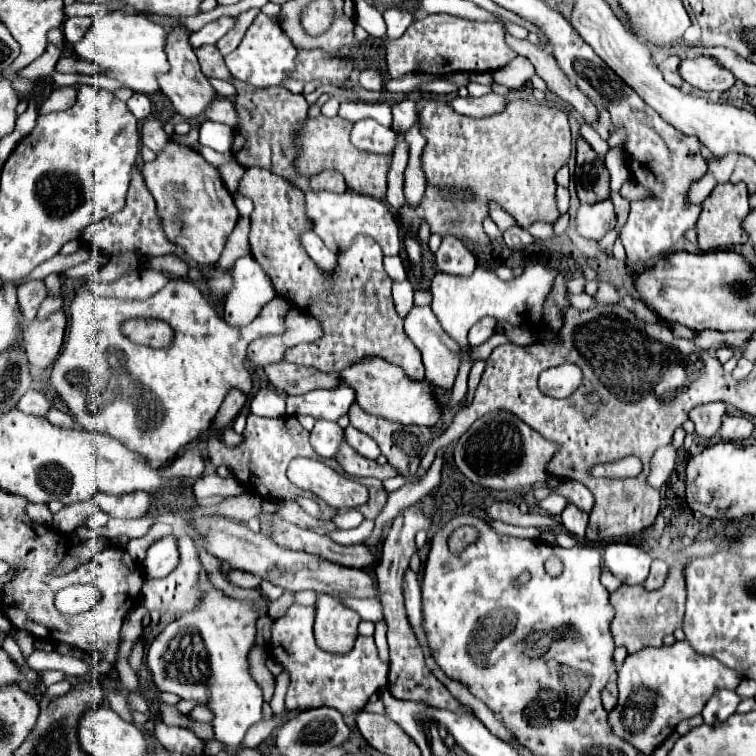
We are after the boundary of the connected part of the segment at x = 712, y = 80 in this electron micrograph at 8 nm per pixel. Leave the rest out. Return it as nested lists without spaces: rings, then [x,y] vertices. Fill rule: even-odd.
[[[702,56],[696,60],[682,60],[680,76],[692,88],[702,92],[726,92],[736,84],[736,76],[710,56]]]

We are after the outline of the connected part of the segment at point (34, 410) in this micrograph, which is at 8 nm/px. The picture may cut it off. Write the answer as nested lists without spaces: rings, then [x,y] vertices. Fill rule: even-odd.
[[[28,390],[18,402],[18,410],[38,416],[38,418],[46,418],[50,408],[52,404],[46,400],[46,397],[34,390]]]

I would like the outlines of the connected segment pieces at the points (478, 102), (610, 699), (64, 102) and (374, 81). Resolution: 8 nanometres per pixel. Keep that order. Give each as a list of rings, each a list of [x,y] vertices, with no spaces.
[[[486,94],[486,96],[480,96],[480,98],[472,98],[472,96],[460,98],[460,96],[458,96],[458,98],[454,98],[454,100],[450,102],[450,106],[452,106],[458,114],[480,118],[480,116],[498,114],[500,110],[504,110],[506,98],[500,96],[500,94]]]
[[[612,680],[612,682],[608,682],[606,688],[602,690],[602,706],[604,706],[606,710],[610,710],[610,708],[616,704],[616,694],[618,694],[616,682]]]
[[[68,86],[68,88],[56,88],[38,108],[38,114],[50,114],[54,110],[66,110],[68,106],[72,106],[76,102],[76,88]]]
[[[368,66],[366,70],[360,72],[360,86],[366,90],[382,90],[382,78],[380,72],[372,66]]]

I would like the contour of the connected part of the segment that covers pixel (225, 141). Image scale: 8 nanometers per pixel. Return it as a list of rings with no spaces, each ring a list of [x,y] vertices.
[[[204,120],[200,124],[200,144],[202,146],[228,154],[232,150],[232,140],[234,140],[234,134],[232,134],[230,126],[224,126],[224,124],[212,122],[212,120]]]

